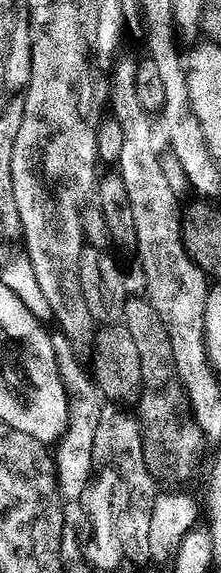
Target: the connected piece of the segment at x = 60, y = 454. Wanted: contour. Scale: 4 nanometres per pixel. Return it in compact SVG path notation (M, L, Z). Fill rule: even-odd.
M82 361L67 362L67 366L58 368L62 386L67 396L67 428L62 437L56 442L53 450L53 465L56 481L60 489L73 489L85 482L92 475L92 444L96 424L99 423L100 408L105 404L102 391L96 385ZM56 449L56 450L55 450Z

